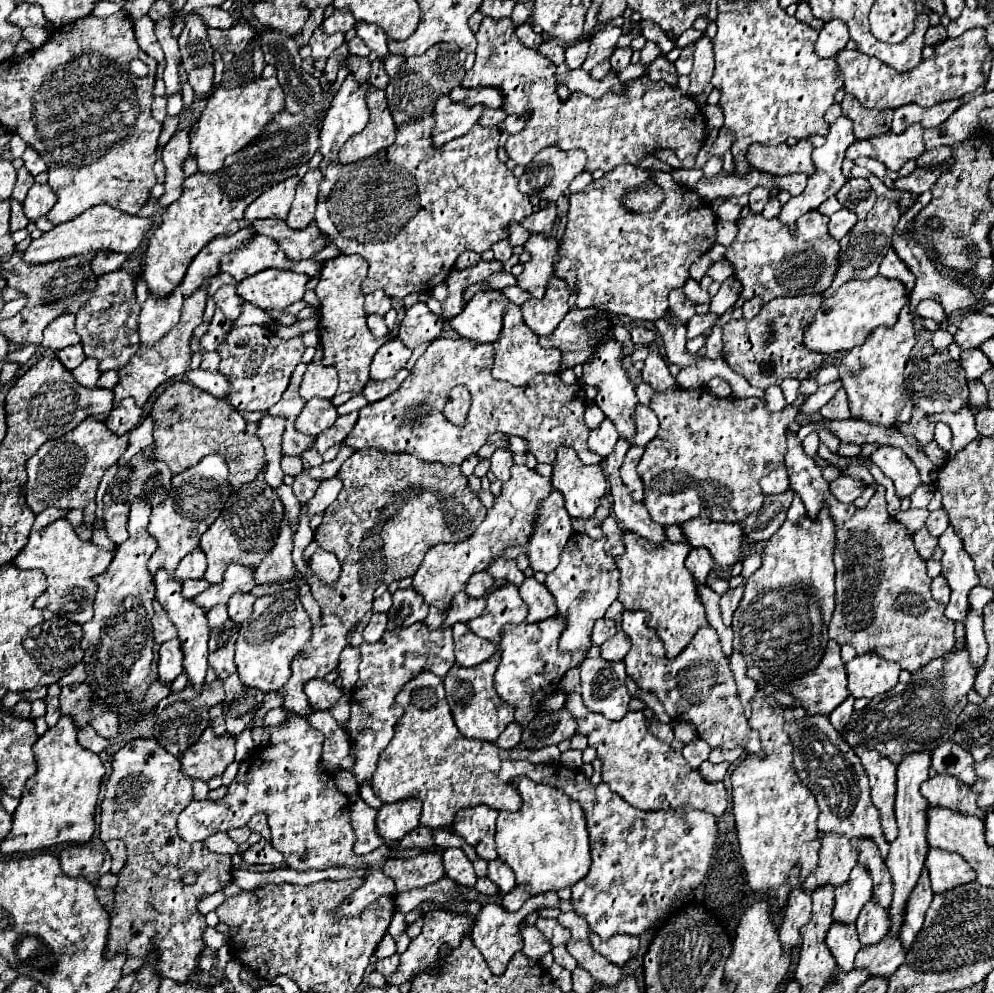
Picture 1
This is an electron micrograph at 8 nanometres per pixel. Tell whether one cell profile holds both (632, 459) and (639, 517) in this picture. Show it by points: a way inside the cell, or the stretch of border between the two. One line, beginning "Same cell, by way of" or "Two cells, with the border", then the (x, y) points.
Two cells, with the border (632, 445), (621, 466), (620, 477), (629, 489), (633, 500), (640, 503), (643, 501)

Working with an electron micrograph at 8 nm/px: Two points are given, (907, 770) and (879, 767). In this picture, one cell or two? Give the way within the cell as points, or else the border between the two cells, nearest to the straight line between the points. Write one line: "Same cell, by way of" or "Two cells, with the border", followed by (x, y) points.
Two cells, with the border (890, 843), (894, 842), (895, 838), (897, 838), (898, 836), (898, 825), (896, 825), (896, 818), (894, 813), (894, 805), (897, 793), (897, 765)

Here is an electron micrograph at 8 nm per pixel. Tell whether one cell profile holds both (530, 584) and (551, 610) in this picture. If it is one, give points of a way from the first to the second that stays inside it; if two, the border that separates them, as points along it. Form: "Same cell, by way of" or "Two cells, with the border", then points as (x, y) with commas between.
Same cell, by way of (551, 609)

